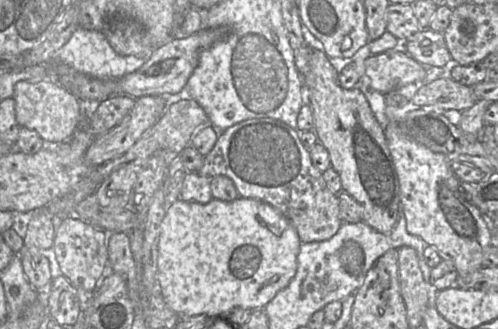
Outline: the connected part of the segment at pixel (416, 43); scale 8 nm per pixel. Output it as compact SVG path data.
M422 29L404 42L405 51L425 67L429 67L432 75L447 75L443 67L451 60L442 32Z

